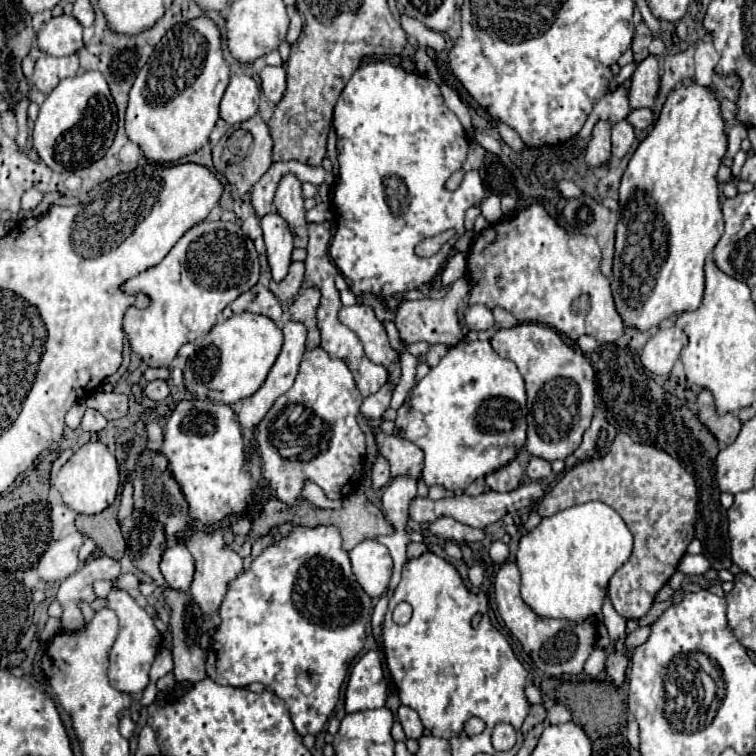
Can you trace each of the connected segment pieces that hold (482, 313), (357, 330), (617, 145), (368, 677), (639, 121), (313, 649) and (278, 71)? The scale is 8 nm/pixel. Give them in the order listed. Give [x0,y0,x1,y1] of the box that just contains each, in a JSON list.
[[464,304,494,330],[338,304,400,384],[612,120,634,160],[346,650,388,712],[626,108,652,130],[206,526,370,736],[260,66,286,102]]

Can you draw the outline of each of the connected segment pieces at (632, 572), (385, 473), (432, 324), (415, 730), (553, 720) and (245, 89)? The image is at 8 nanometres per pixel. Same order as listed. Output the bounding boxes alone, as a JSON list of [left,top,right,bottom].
[[536,434,698,620],[370,454,390,492],[396,276,470,344],[398,706,424,740],[548,704,572,724],[220,74,260,126]]

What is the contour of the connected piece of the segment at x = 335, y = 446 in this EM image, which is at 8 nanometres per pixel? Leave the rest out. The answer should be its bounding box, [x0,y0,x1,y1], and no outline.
[256,348,366,504]

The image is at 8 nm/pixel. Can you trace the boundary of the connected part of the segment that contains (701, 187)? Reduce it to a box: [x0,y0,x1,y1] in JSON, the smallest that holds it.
[610,82,728,330]

